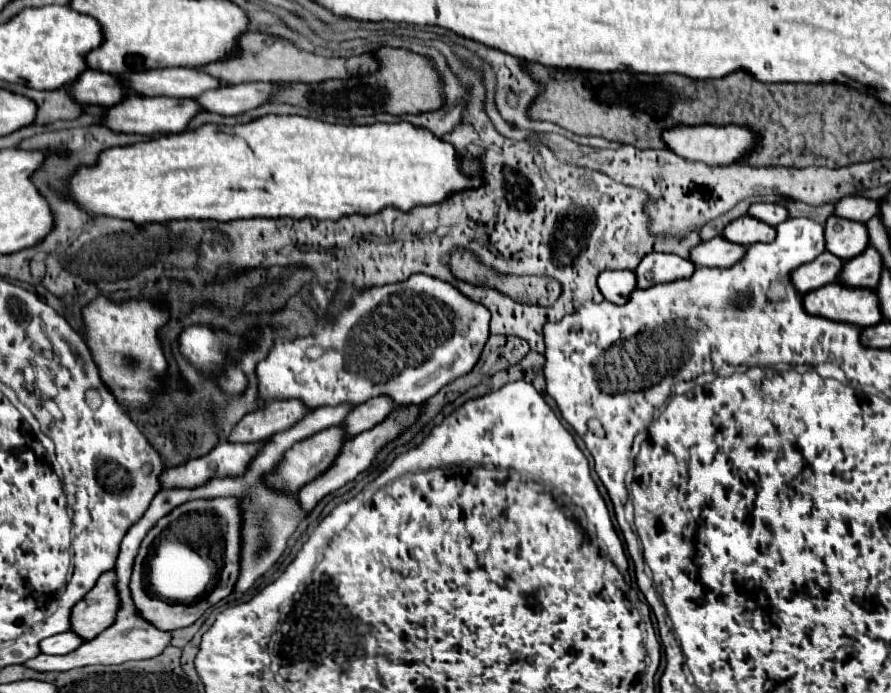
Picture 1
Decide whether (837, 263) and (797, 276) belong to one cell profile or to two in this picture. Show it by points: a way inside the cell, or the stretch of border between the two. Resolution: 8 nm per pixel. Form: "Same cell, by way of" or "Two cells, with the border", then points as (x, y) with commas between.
Same cell, by way of (816, 274), (801, 274)

